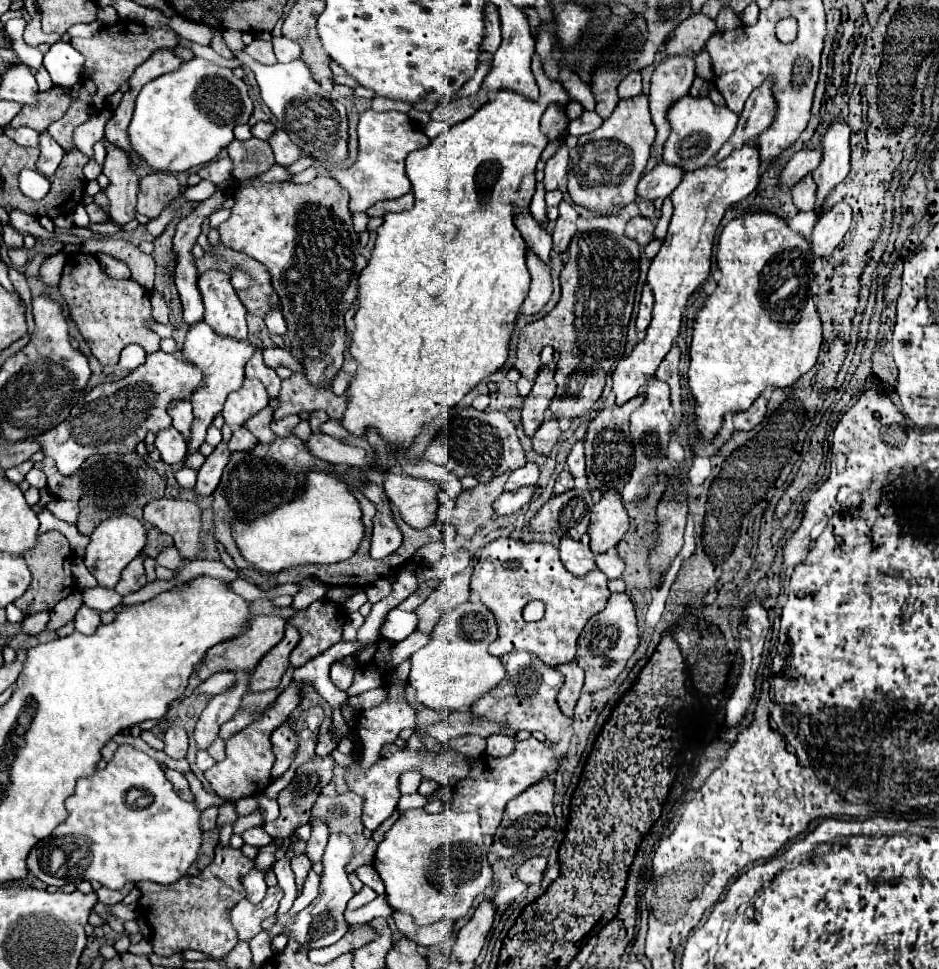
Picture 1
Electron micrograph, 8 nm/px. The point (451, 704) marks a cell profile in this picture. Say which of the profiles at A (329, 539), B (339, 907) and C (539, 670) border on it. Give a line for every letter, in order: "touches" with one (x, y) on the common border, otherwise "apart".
A: apart
B: apart
C: touches (495, 686)

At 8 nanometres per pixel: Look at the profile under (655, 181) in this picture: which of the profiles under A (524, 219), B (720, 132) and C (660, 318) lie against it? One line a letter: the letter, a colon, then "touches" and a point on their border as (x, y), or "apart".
A: apart
B: touches (674, 166)
C: touches (677, 185)

